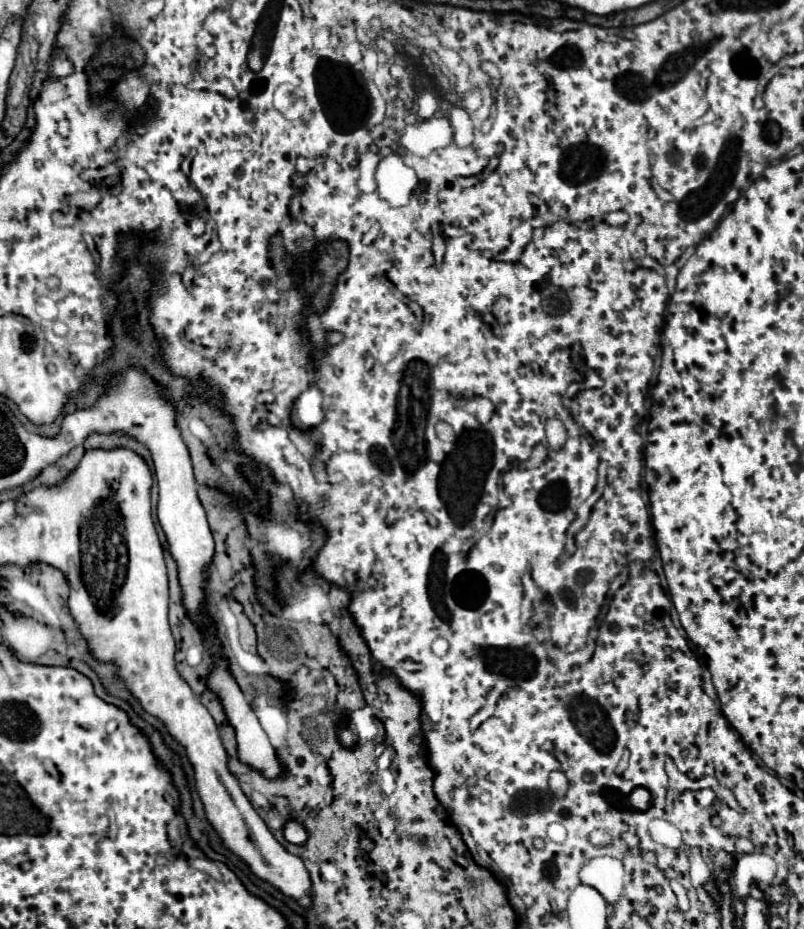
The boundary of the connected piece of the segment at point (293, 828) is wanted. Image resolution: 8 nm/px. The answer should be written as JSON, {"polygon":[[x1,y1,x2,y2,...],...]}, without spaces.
{"polygon":[[289,819,283,827,283,833,285,833,285,839,293,845,305,845,305,841,309,839,309,831,299,819]]}

